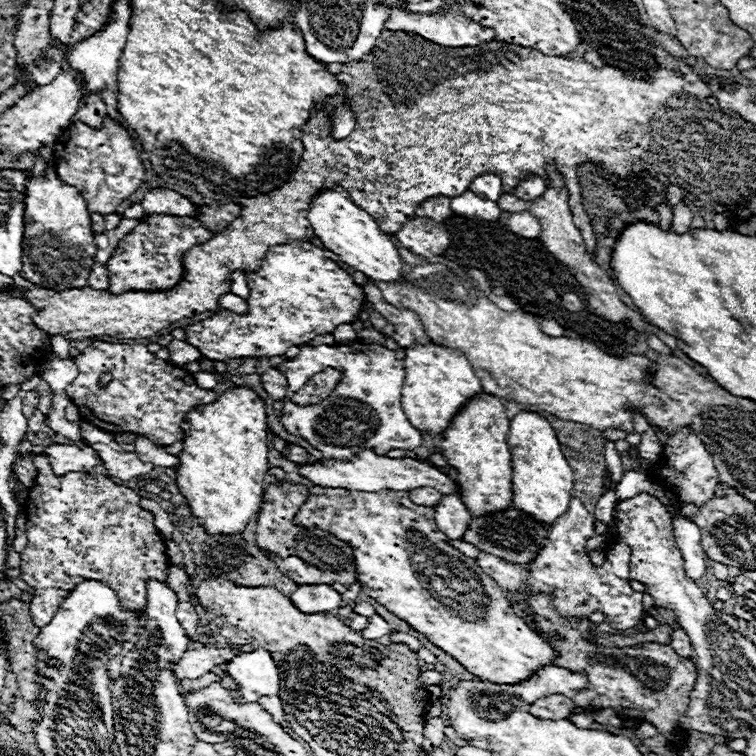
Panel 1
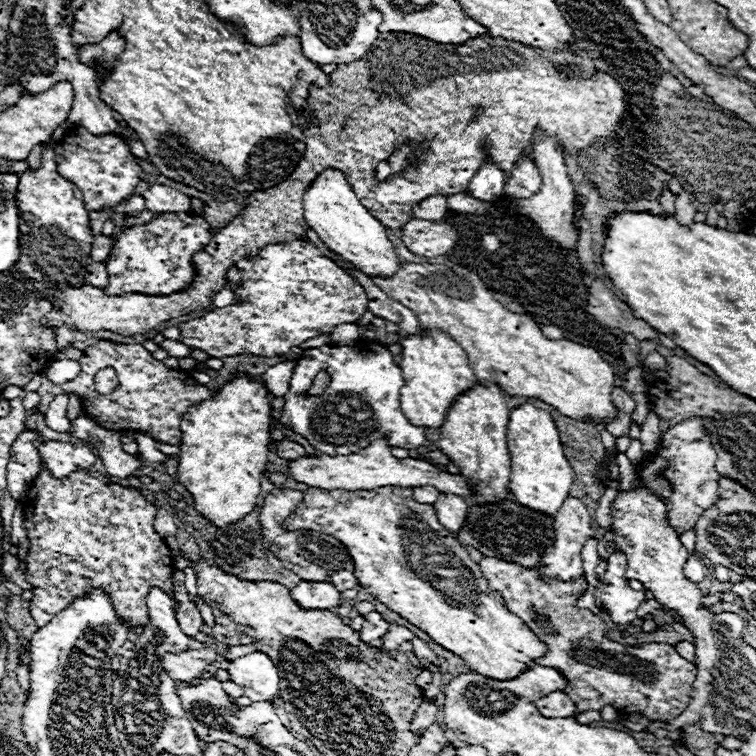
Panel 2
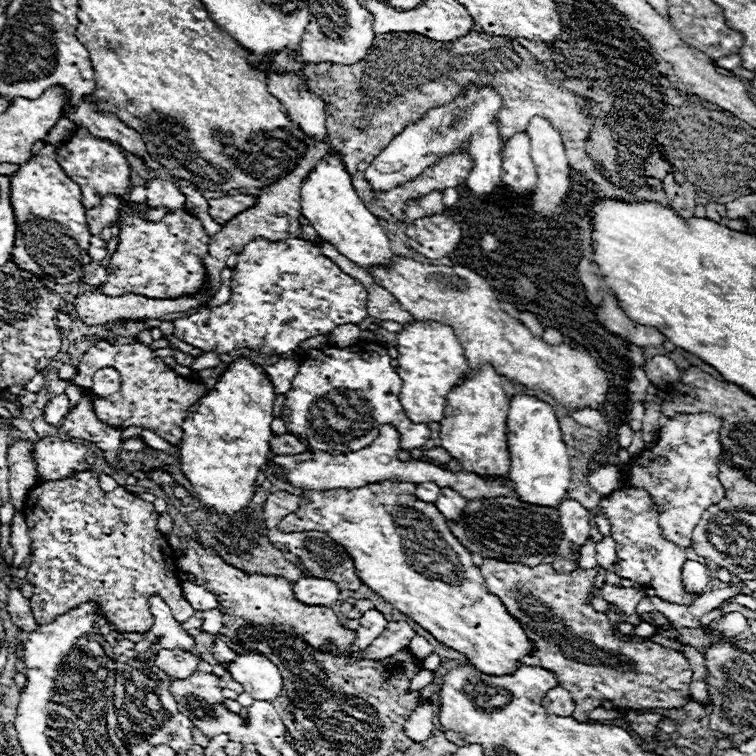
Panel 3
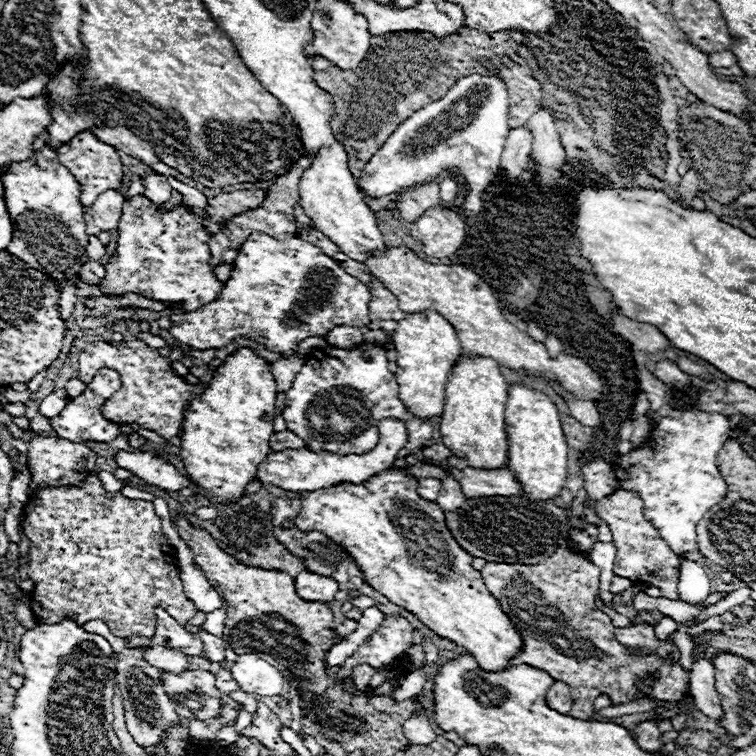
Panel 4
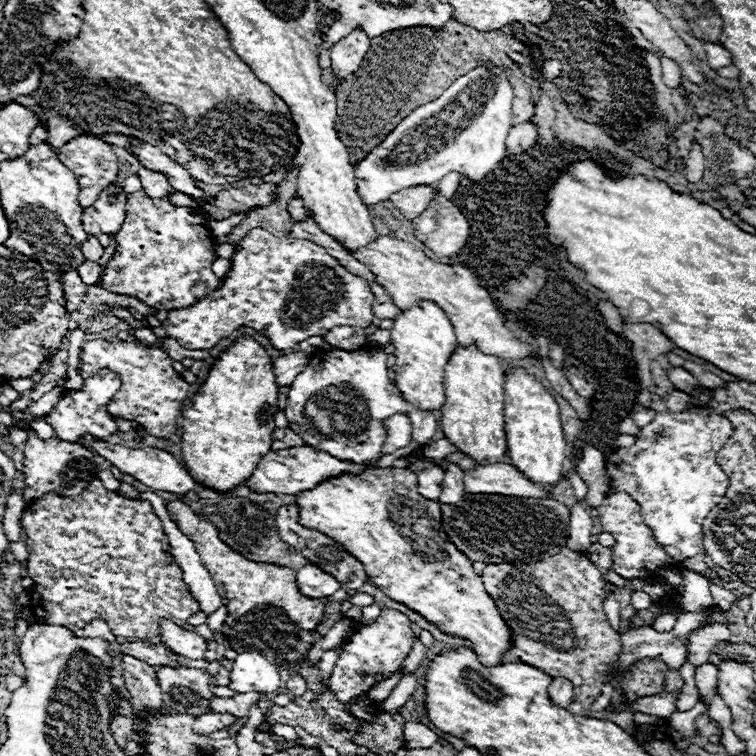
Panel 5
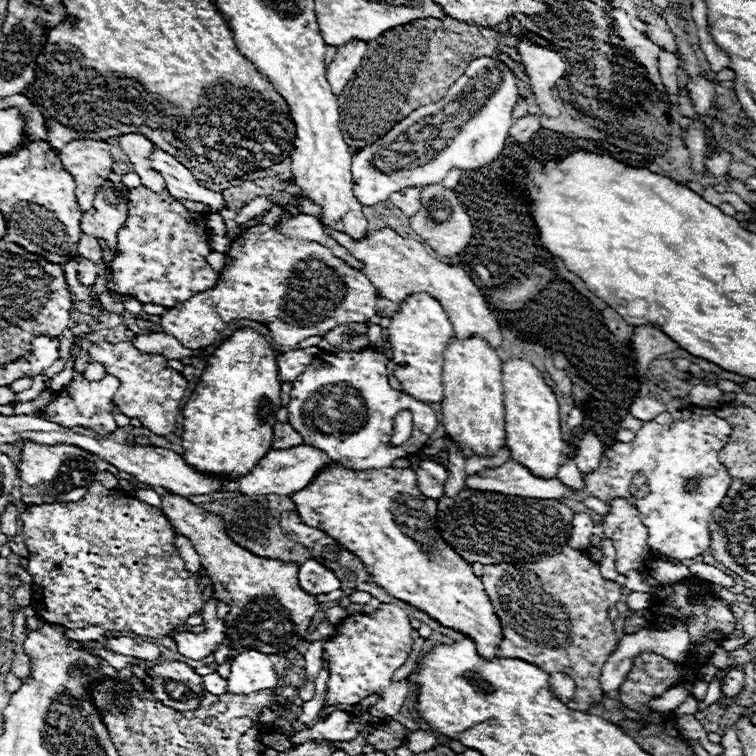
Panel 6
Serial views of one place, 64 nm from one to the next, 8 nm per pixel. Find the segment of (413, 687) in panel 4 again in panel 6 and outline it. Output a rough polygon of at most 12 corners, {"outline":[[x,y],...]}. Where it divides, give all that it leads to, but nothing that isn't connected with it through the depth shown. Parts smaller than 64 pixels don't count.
{"outline":[[380,604],[324,644],[324,706],[380,694],[378,718],[411,692],[392,682],[412,650],[408,612]]}

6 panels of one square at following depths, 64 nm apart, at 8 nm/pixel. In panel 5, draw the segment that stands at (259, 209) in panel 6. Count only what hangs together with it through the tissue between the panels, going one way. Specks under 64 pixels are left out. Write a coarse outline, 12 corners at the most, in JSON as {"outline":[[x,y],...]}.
{"outline":[[248,212],[221,221],[208,221],[214,237],[228,235],[232,227],[248,218]]}

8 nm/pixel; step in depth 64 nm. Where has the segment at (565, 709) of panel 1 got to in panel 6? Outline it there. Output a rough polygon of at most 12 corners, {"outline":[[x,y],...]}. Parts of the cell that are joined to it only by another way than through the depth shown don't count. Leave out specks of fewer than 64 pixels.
{"outline":[[550,674],[550,688],[562,702],[574,698],[576,684],[568,674]]}

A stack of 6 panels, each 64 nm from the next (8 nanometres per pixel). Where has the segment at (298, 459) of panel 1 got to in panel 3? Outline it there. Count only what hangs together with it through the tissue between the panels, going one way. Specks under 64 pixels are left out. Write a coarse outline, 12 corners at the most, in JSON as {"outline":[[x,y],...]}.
{"outline":[[294,434],[270,438],[274,454],[298,454],[306,450]]}

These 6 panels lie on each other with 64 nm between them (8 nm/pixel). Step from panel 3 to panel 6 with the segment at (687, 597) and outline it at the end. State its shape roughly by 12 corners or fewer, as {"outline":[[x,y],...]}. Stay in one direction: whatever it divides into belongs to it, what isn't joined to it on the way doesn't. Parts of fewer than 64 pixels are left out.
{"outline":[[624,498],[610,500],[604,536],[616,568],[642,572],[652,554],[648,528]]}

